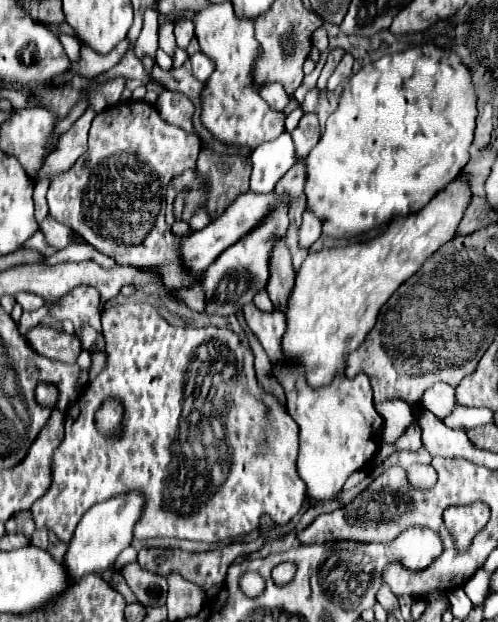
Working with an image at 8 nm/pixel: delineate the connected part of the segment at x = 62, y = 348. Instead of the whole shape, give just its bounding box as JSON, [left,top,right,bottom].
[25,323,81,363]

